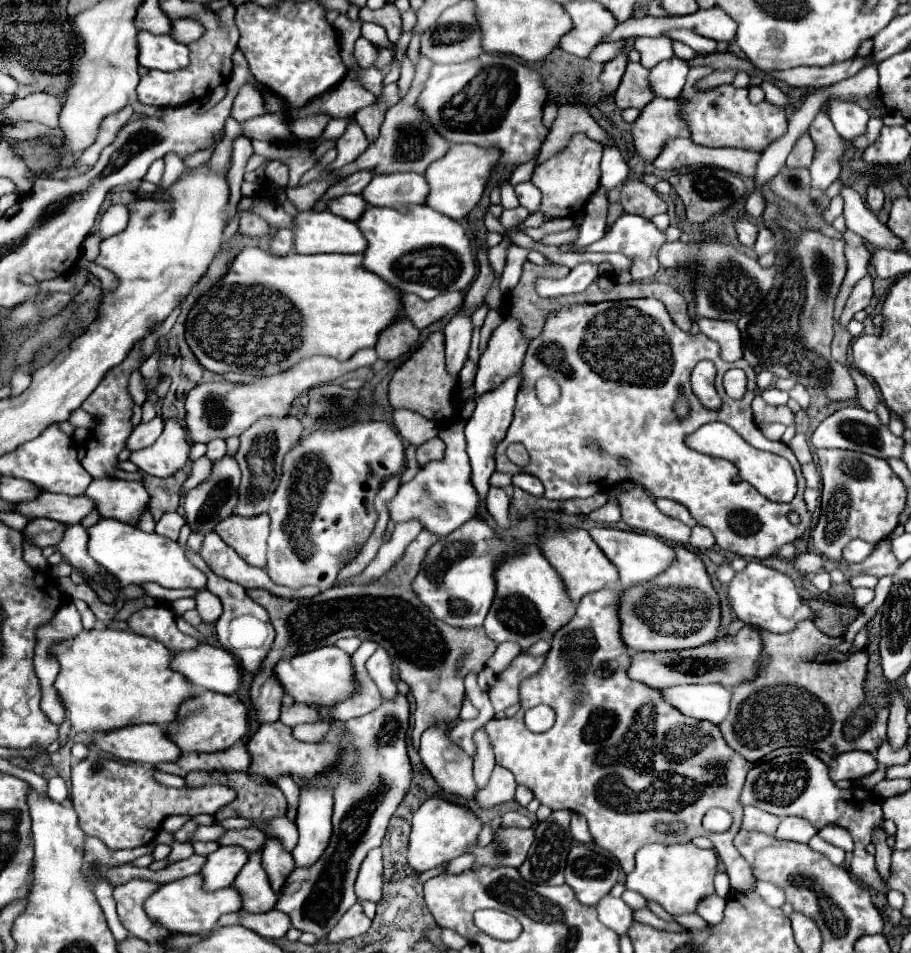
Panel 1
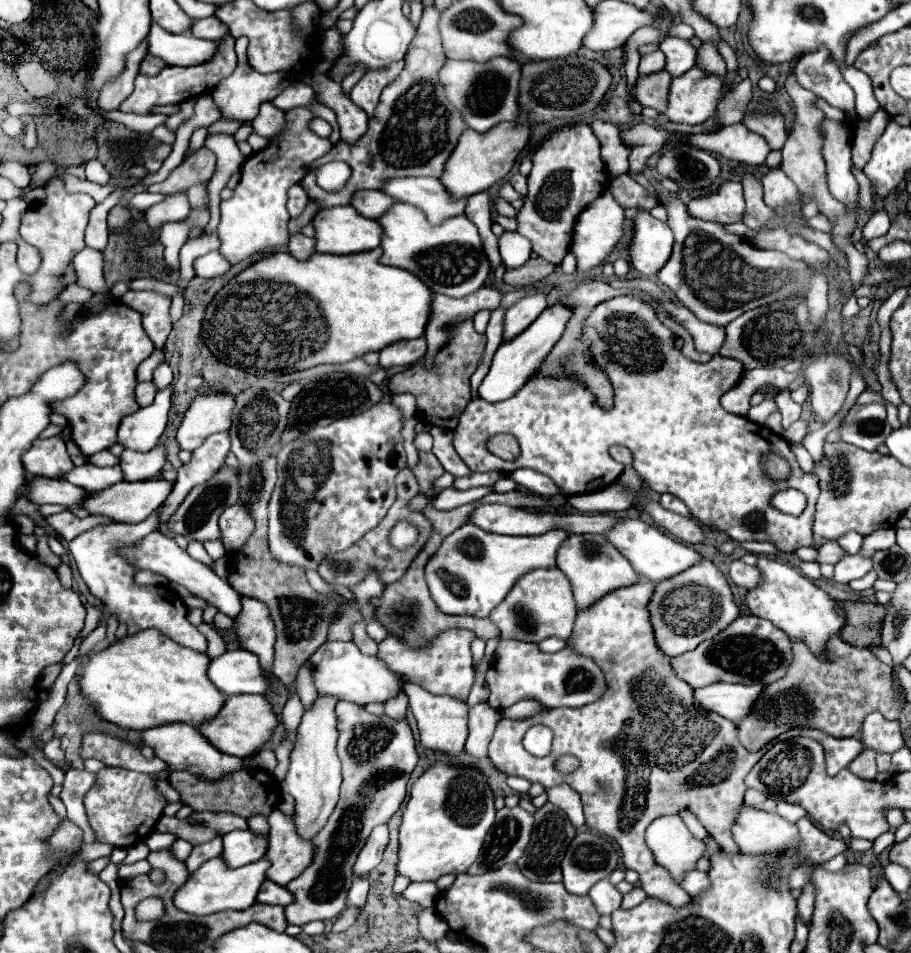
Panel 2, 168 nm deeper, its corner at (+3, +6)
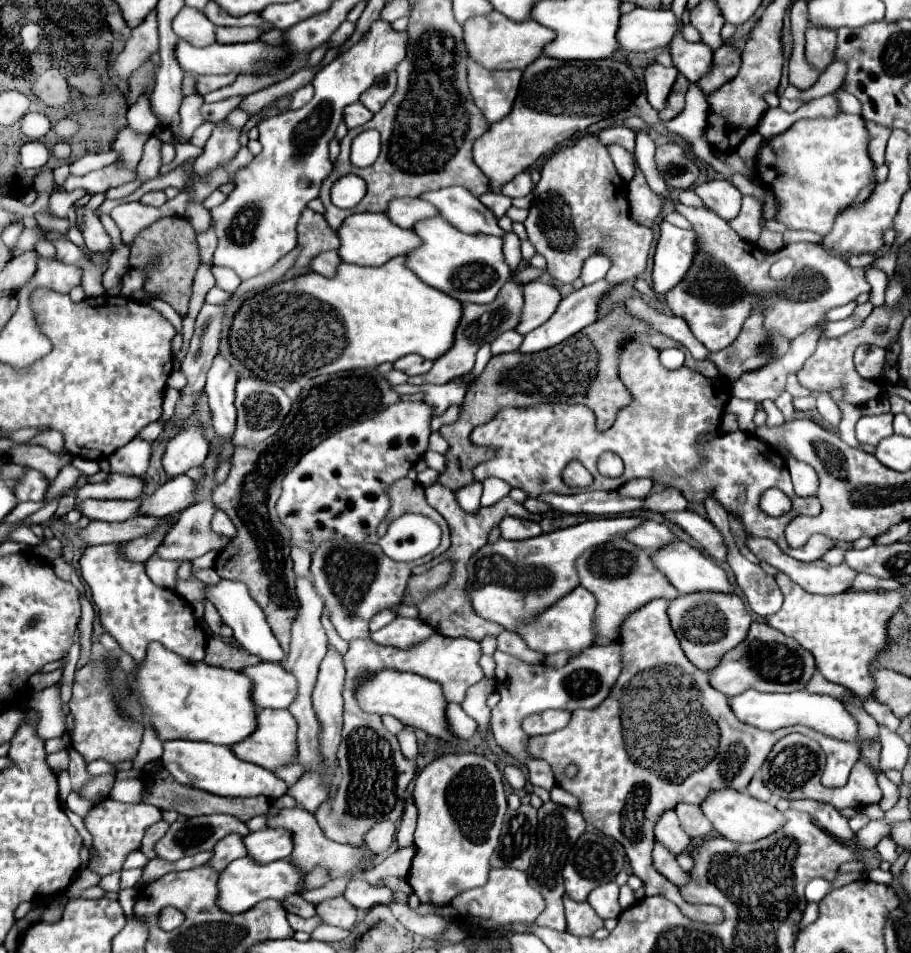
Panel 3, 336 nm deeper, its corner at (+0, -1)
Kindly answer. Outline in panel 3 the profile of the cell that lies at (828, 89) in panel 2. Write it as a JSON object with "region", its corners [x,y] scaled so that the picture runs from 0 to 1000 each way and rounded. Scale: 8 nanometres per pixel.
{"region":[[[887,24],[885,30],[885,60],[902,77],[915,62],[918,51],[918,33],[907,28],[896,28]]]}

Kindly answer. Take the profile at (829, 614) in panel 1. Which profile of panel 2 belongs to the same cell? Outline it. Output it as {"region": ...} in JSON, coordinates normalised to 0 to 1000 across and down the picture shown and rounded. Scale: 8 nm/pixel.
{"region":[[[921,632],[928,640],[928,657],[921,667],[936,678],[963,676],[965,657],[971,646],[971,636],[952,632]]]}

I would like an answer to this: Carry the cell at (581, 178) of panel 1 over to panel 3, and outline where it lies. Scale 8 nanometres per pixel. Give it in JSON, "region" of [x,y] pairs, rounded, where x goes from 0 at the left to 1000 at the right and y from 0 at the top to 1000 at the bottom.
{"region":[[[643,142],[626,154],[610,158],[595,175],[595,188],[586,198],[582,226],[575,232],[586,261],[599,272],[602,286],[615,297],[634,293],[641,274],[652,268],[665,268],[672,274],[670,297],[696,295],[707,286],[718,242],[692,230],[692,217],[681,184],[656,144]]]}

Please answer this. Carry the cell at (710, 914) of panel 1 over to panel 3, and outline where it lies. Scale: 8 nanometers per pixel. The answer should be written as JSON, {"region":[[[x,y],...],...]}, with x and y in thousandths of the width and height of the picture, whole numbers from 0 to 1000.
{"region":[[[718,882],[718,891],[716,891],[716,901],[718,901],[718,910],[731,920],[735,922],[738,927],[742,929],[751,929],[755,918],[753,914],[749,914],[742,906],[742,899],[724,885],[724,882]]]}

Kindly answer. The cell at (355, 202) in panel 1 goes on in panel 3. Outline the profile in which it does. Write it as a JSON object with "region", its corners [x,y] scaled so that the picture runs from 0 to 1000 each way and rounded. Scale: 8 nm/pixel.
{"region":[[[432,209],[426,219],[426,228],[439,238],[454,238],[459,232],[474,230],[481,226],[481,219],[465,209]]]}

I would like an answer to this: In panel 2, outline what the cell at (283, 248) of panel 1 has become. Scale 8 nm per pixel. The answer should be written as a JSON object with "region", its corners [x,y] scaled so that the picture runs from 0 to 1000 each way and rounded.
{"region":[[[317,246],[317,254],[315,254],[315,264],[324,271],[335,273],[339,267],[346,264],[344,260],[344,250],[337,250],[333,246]]]}

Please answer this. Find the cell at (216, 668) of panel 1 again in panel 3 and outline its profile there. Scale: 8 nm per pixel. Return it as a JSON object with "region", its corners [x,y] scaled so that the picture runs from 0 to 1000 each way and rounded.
{"region":[[[283,696],[268,706],[279,715],[277,731],[283,742],[316,744],[325,733],[325,710],[307,696]]]}

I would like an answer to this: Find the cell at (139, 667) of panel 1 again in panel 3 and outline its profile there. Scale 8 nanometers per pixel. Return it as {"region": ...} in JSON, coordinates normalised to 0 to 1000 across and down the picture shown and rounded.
{"region":[[[167,675],[162,679],[162,687],[158,696],[151,698],[147,717],[149,717],[149,729],[160,736],[165,744],[165,757],[171,763],[178,778],[209,775],[209,778],[228,778],[237,782],[259,782],[281,767],[283,744],[277,736],[277,712],[263,704],[233,700],[233,698],[226,698],[224,694],[211,696],[211,694],[198,692],[198,687],[187,685],[173,675]]]}

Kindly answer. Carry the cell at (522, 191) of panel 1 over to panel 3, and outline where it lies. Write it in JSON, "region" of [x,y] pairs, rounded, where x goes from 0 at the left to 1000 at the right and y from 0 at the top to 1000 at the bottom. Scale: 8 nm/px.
{"region":[[[569,182],[562,190],[558,190],[549,203],[564,209],[564,207],[577,207],[582,200],[584,200],[584,188],[582,188],[582,182]]]}

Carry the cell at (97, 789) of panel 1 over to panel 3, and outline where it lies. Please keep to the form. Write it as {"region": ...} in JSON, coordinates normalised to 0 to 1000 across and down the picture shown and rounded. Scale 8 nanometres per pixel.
{"region":[[[123,838],[110,841],[92,859],[94,870],[103,878],[103,891],[105,891],[105,899],[99,903],[97,912],[110,920],[134,914],[134,908],[136,908],[141,895],[151,893],[156,889],[158,870],[169,866],[176,859],[178,859],[176,849],[160,845],[160,843],[130,843]]]}

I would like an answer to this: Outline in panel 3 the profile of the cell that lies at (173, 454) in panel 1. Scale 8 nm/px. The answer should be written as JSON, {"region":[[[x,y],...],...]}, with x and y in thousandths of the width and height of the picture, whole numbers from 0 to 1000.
{"region":[[[119,498],[110,507],[97,507],[83,517],[81,532],[90,530],[94,524],[151,524],[156,519],[158,505],[141,498]]]}

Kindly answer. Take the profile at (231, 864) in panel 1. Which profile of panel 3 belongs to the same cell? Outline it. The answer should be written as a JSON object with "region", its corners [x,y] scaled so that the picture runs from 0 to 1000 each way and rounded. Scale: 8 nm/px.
{"region":[[[292,868],[288,872],[270,876],[272,897],[283,906],[299,906],[303,901],[318,899],[323,891],[321,874],[310,868]]]}

